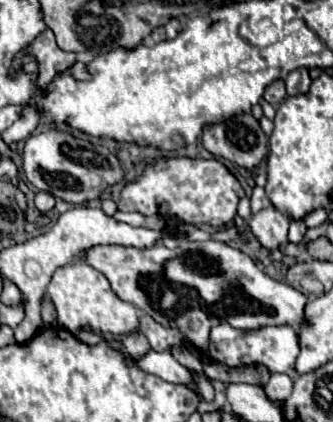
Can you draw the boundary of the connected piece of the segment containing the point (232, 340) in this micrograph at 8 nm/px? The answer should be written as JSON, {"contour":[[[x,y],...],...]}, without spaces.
{"contour":[[[221,323],[213,327],[211,339],[207,345],[207,357],[215,363],[223,363],[227,367],[247,367],[247,365],[265,365],[271,373],[287,373],[289,377],[297,377],[295,359],[299,355],[299,339],[297,331],[291,325],[279,327],[259,327],[259,329],[235,329],[229,323]]]}

